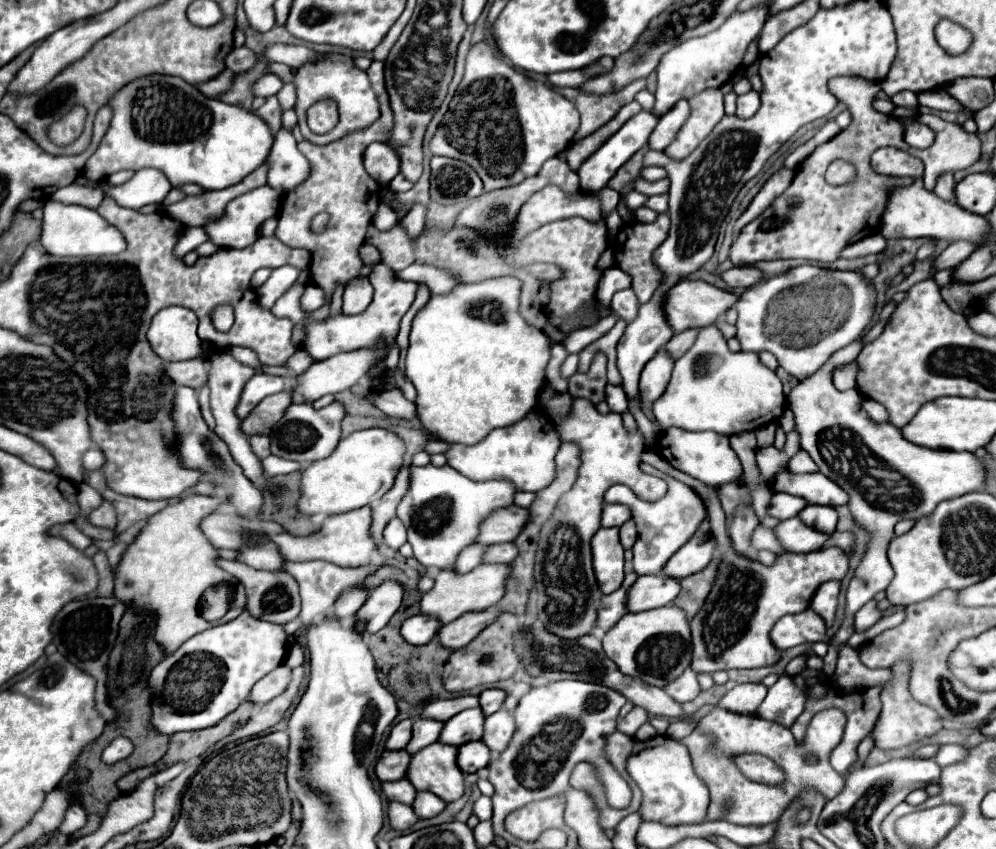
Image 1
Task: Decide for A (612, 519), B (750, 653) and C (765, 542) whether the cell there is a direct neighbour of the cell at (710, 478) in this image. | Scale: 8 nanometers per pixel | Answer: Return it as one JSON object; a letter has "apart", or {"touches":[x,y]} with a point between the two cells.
{"A":"apart","B":{"touches":[682,471]},"C":"apart"}

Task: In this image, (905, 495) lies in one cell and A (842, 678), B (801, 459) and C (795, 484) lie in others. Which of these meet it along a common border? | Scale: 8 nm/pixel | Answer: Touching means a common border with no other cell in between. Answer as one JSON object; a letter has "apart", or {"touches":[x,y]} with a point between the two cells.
{"A":{"touches":[837,657]},"B":{"touches":[811,459]},"C":{"touches":[836,484]}}

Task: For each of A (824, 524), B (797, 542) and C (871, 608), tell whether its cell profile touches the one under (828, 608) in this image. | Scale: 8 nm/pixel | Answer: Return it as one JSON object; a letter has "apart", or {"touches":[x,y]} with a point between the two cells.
{"A":"apart","B":"apart","C":"apart"}

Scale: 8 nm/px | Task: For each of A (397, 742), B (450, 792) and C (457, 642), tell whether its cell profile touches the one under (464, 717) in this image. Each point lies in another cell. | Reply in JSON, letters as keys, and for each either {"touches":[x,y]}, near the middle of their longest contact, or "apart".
{"A":"apart","B":{"touches":[448,743]},"C":"apart"}

